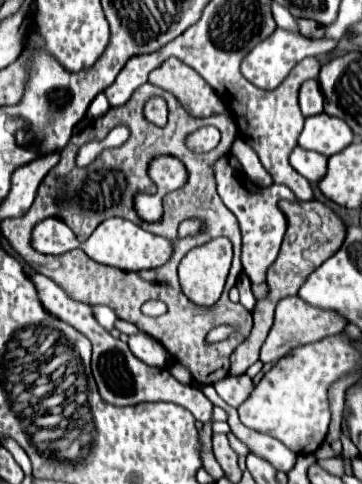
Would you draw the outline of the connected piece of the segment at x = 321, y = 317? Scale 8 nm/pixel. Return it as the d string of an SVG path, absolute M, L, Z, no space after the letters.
M290 296L278 302L276 306L276 316L274 316L274 326L262 346L262 354L260 360L262 362L274 362L282 356L286 356L290 350L302 346L302 344L310 344L310 342L318 342L326 336L334 336L340 334L344 330L346 322L340 316L334 316L334 312L322 312L320 308L310 308L306 302L298 300L298 296Z

